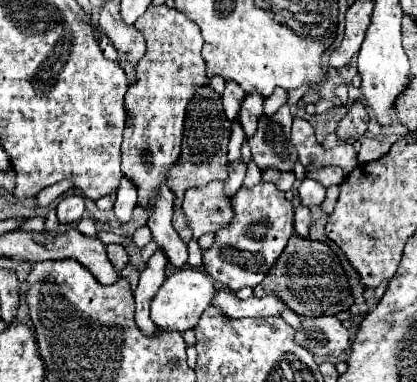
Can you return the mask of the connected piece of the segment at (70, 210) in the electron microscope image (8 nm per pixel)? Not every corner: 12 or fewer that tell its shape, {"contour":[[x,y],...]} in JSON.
{"contour":[[68,195],[58,203],[62,225],[80,221],[84,197]]}

